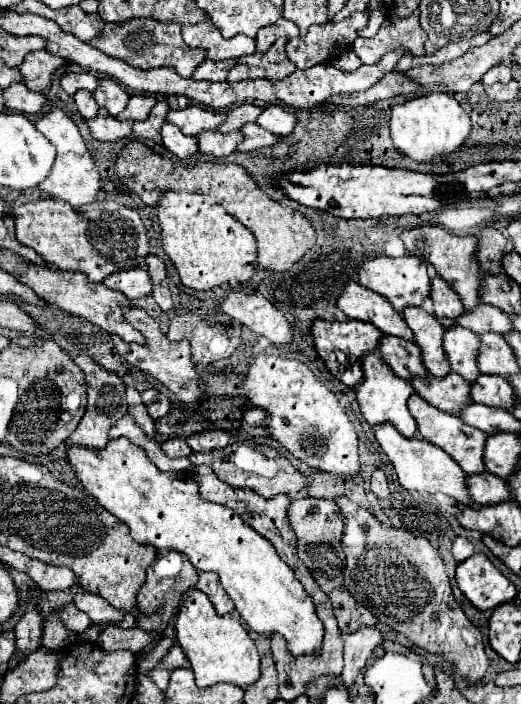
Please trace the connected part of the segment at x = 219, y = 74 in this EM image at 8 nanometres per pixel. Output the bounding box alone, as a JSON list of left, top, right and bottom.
[194,61,236,81]

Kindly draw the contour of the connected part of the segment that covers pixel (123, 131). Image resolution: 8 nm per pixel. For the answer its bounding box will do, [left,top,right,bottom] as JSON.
[86,107,132,141]

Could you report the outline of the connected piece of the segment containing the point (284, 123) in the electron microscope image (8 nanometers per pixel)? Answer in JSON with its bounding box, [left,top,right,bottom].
[256,105,296,137]

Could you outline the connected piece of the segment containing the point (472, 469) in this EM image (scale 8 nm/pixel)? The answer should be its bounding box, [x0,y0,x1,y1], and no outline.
[408,393,486,473]

